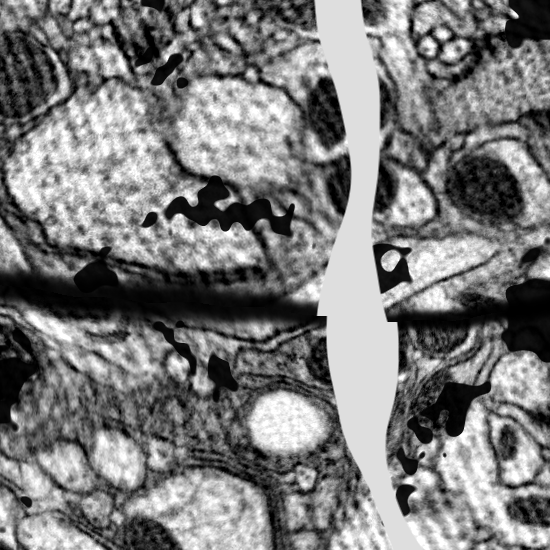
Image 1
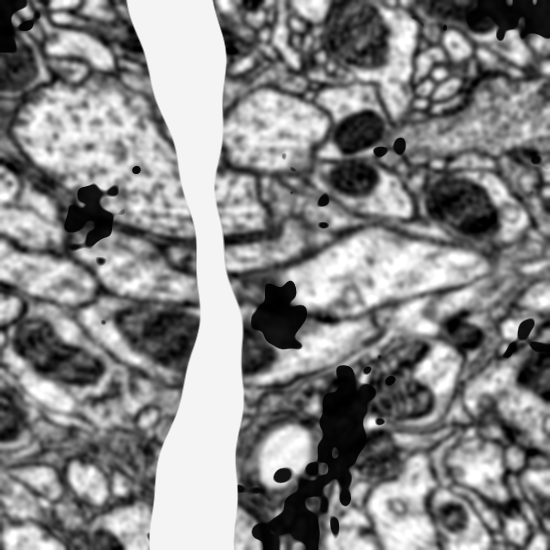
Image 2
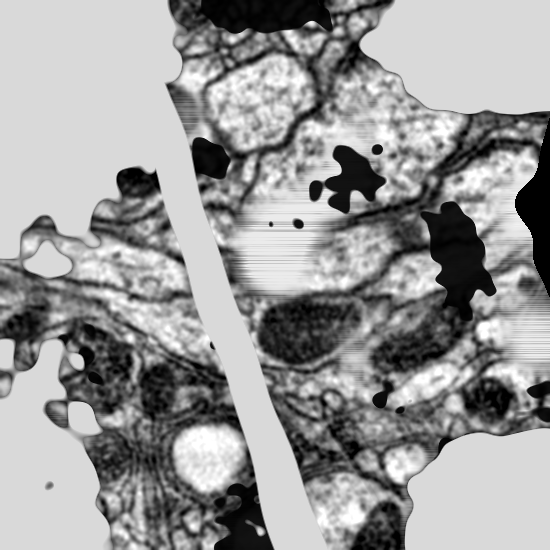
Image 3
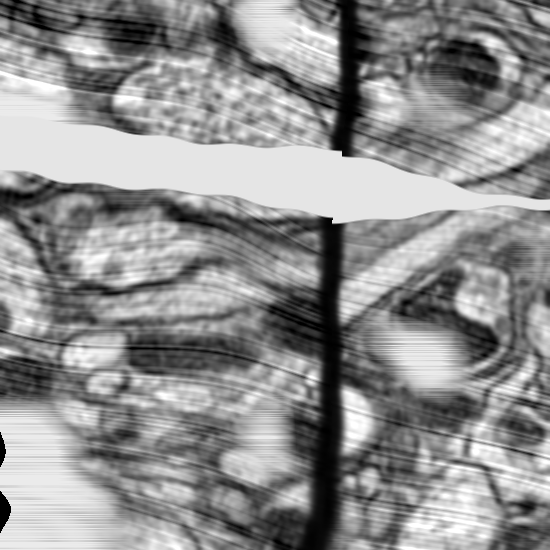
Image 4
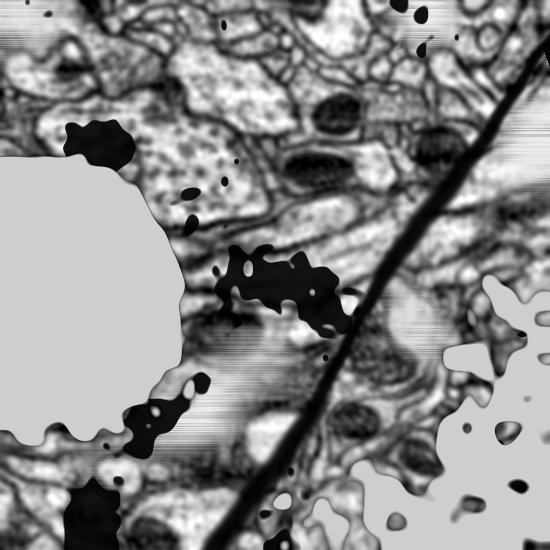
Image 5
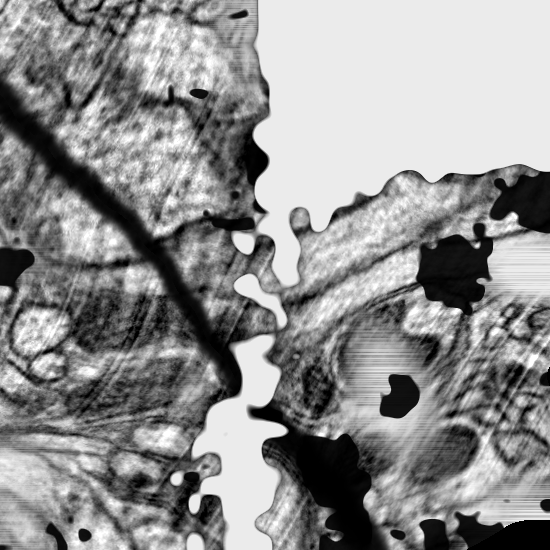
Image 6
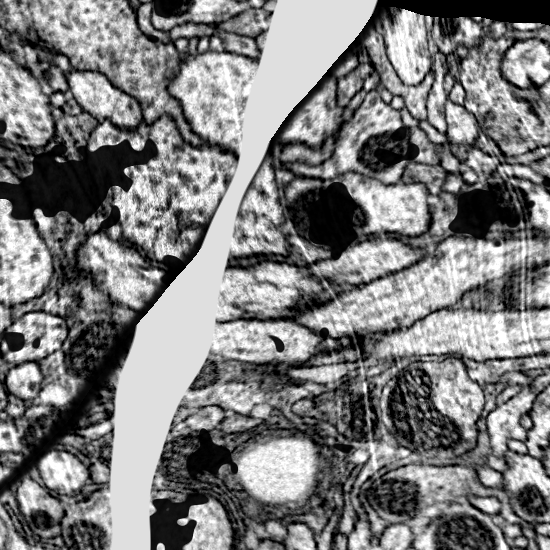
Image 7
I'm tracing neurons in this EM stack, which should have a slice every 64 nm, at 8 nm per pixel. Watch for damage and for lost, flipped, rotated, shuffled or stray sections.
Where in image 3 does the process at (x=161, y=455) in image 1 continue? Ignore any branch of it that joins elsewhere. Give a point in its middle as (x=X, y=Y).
(x=368, y=461)

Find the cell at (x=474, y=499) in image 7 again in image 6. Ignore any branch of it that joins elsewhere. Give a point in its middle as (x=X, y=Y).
(x=473, y=398)

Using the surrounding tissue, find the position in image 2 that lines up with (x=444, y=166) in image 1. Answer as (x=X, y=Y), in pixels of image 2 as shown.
(x=427, y=181)

